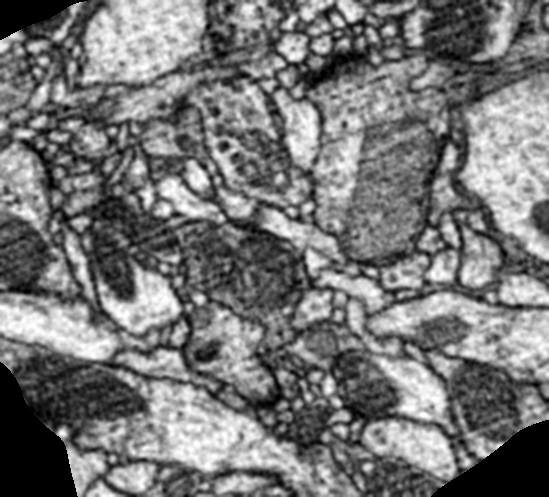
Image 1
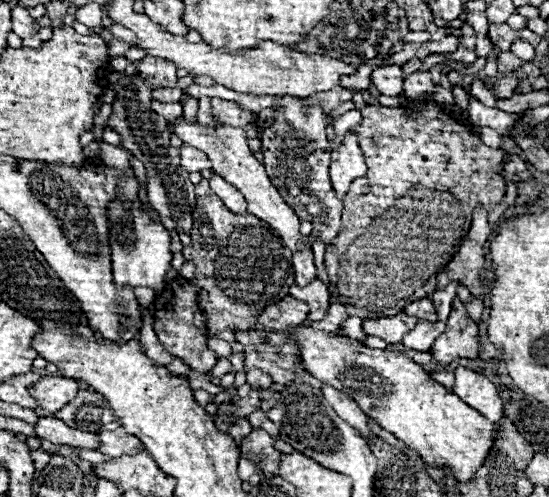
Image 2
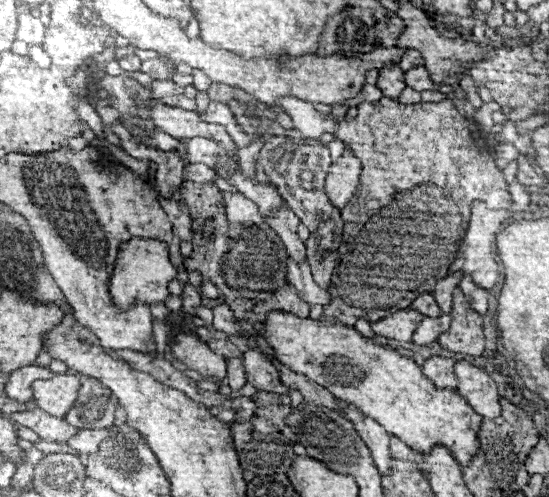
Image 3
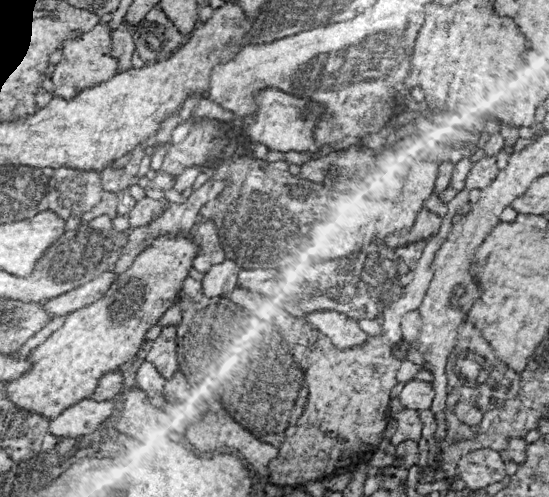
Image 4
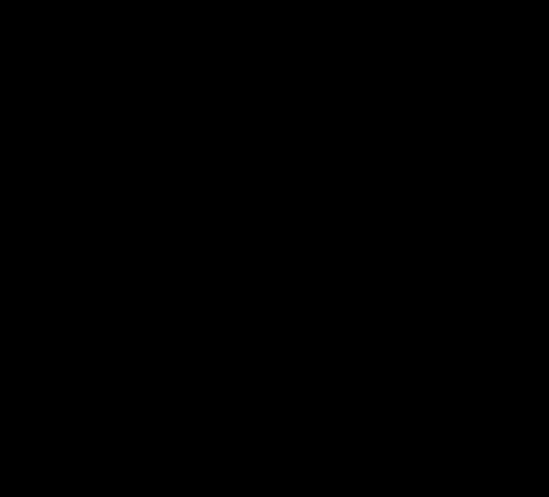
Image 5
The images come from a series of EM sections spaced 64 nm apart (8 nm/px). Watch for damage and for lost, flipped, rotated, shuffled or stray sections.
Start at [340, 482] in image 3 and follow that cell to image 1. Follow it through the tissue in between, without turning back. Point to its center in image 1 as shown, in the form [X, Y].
[426, 446]

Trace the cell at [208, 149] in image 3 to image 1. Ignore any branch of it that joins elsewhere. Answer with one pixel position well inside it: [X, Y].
[162, 209]

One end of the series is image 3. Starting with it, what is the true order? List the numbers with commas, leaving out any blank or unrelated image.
3, 4, 2, 1

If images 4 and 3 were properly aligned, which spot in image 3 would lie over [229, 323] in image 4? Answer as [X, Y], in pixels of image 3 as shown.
[349, 272]

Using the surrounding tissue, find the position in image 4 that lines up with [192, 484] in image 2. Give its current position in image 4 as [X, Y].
[59, 118]

